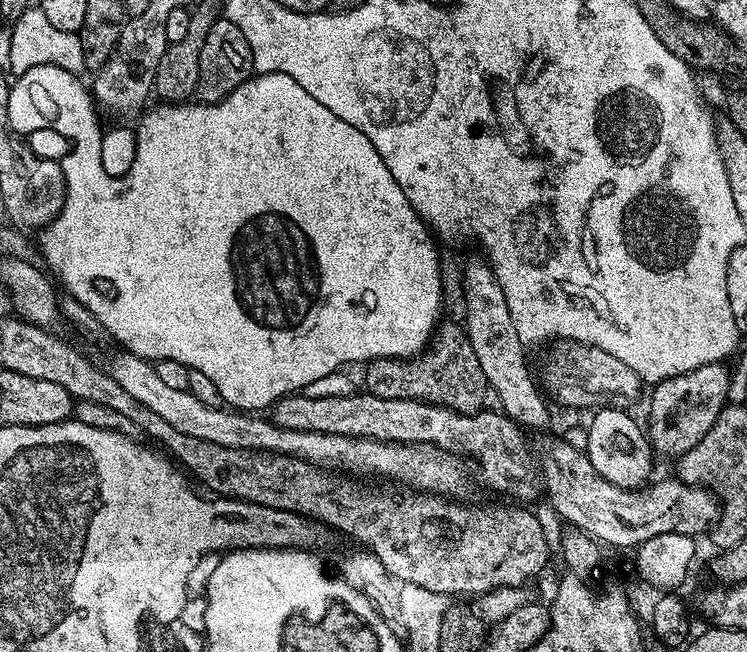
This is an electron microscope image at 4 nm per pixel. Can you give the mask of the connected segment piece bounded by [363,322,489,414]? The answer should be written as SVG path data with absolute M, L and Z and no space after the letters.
M444 322L439 325L435 344L431 350L425 350L407 360L371 361L363 369L364 384L368 387L365 388L367 395L378 398L425 400L428 404L441 404L462 414L481 411L489 384L482 372L482 365L474 354L468 333L459 323L456 325Z

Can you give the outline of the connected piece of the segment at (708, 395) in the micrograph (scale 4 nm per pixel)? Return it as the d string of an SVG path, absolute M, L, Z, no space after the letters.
M723 363L698 366L698 370L663 380L651 389L652 401L648 404L646 435L657 457L682 457L691 448L698 446L702 438L706 438L710 426L714 426L718 414L729 403L731 375L729 369L724 367Z

